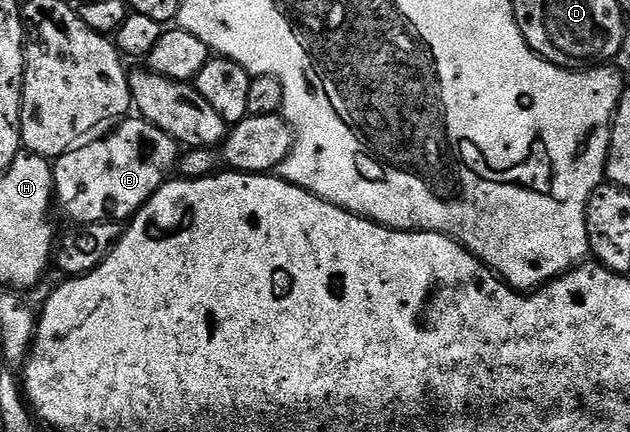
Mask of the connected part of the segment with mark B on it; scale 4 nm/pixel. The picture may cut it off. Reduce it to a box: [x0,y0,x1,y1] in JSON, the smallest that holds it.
[52,118,179,225]

